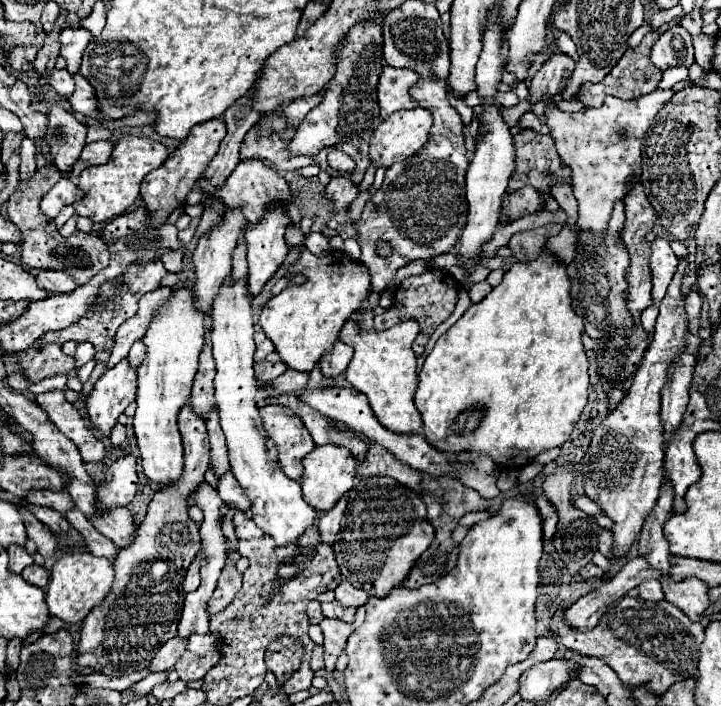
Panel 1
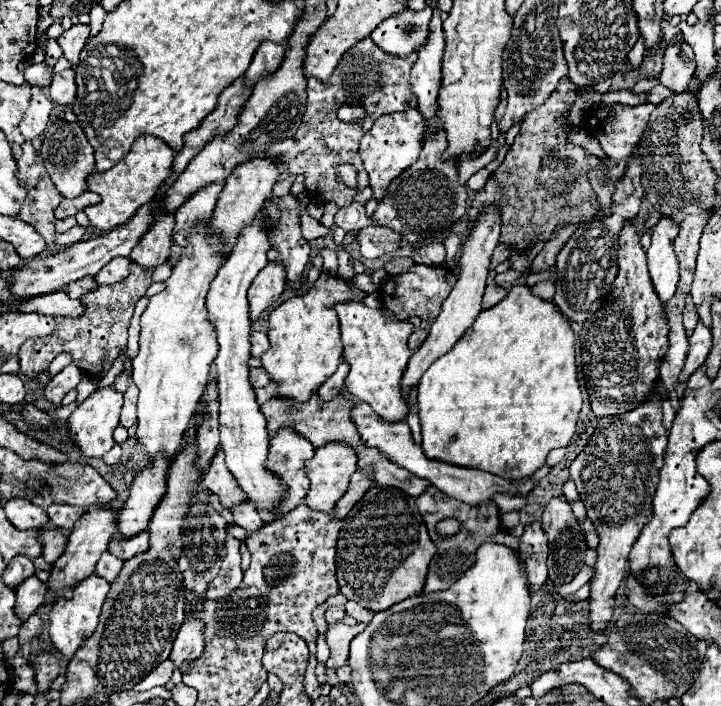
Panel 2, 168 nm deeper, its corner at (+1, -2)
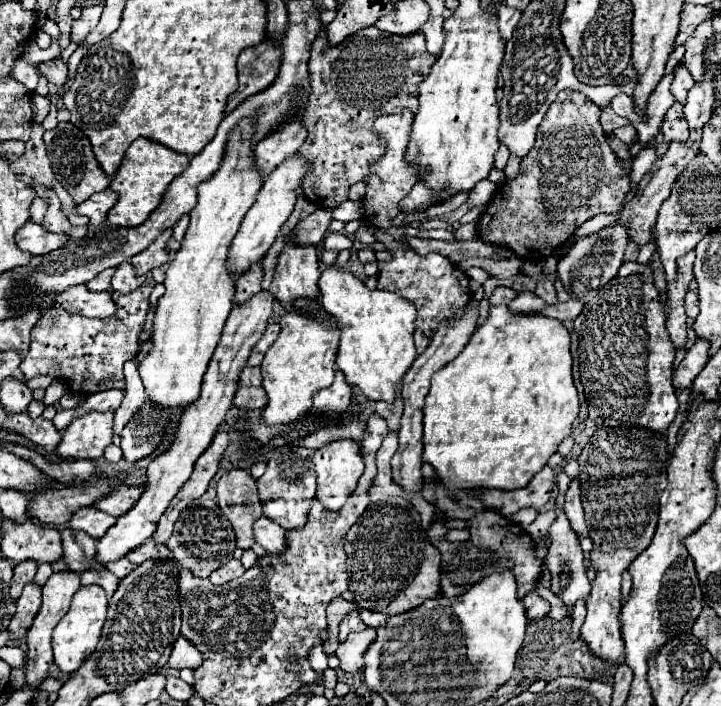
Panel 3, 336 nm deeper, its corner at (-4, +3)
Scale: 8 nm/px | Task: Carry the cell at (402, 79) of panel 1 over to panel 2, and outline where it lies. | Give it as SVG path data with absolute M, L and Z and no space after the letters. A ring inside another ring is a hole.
M370 38L358 42L350 52L346 52L332 74L332 80L326 84L318 80L308 80L306 94L306 112L302 114L302 124L298 126L298 136L290 140L290 144L282 144L276 150L270 150L270 158L280 162L290 174L304 174L304 186L308 192L320 196L316 202L336 202L340 208L354 202L354 196L368 186L368 174L358 156L360 138L372 128L374 120L384 114L392 114L398 110L414 108L414 94L410 92L410 70L416 62L416 56L390 56L382 52ZM338 104L362 104L366 108L368 118L362 124L342 124L334 116L334 108ZM342 162L350 162L358 170L358 188L348 188L336 178L335 166Z

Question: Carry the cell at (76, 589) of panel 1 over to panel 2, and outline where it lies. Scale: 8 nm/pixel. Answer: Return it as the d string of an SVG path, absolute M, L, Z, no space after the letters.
M90 574L86 580L80 580L74 588L72 588L72 598L64 598L60 596L50 610L50 640L54 642L54 648L60 650L66 658L72 658L74 652L78 650L80 642L90 636L94 632L94 628L98 626L98 616L100 616L100 608L106 600L106 594L110 590L110 584L96 574Z

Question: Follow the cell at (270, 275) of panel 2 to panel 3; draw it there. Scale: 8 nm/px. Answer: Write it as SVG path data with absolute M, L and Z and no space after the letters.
M261 291L259 295L253 295L247 303L243 303L243 307L233 307L233 311L225 323L219 347L215 349L215 355L213 355L213 359L207 367L207 373L203 377L199 399L193 401L185 409L185 413L181 415L181 423L179 423L179 429L175 433L175 441L169 447L169 451L159 455L147 467L147 485L145 485L145 491L143 491L139 503L135 503L135 507L131 511L127 511L127 515L121 515L117 519L115 527L111 527L99 539L97 555L95 555L99 565L107 565L111 561L119 561L119 559L127 557L129 551L143 545L155 533L159 517L163 515L163 511L167 509L171 499L177 495L177 491L183 487L183 483L189 479L195 461L211 445L219 425L225 421L225 413L231 409L231 401L237 391L239 375L241 375L243 367L247 365L247 359L249 359L255 343L261 339L261 335L267 327L267 319L273 311L273 301L275 299L271 299L271 293Z

